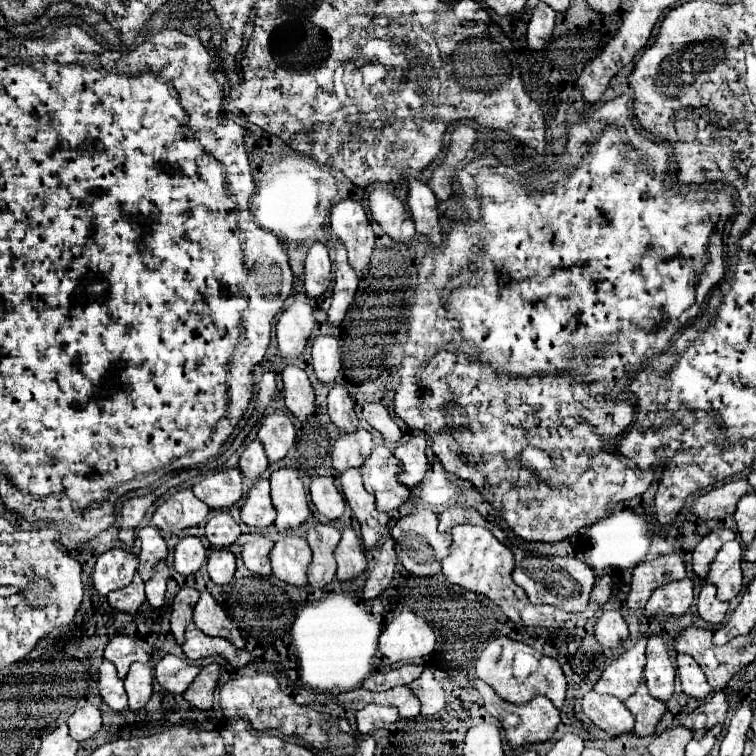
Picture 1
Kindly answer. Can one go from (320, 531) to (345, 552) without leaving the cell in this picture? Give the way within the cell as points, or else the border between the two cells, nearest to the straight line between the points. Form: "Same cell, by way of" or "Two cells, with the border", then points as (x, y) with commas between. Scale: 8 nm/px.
Two cells, with the border (336, 578), (337, 563), (334, 557), (334, 551), (335, 548), (337, 548), (337, 546), (339, 545), (339, 542), (341, 541), (341, 526)

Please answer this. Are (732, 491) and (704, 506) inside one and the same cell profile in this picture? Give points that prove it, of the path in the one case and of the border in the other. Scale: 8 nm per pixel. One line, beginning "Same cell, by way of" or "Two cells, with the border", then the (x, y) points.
Same cell, by way of (717, 496)

